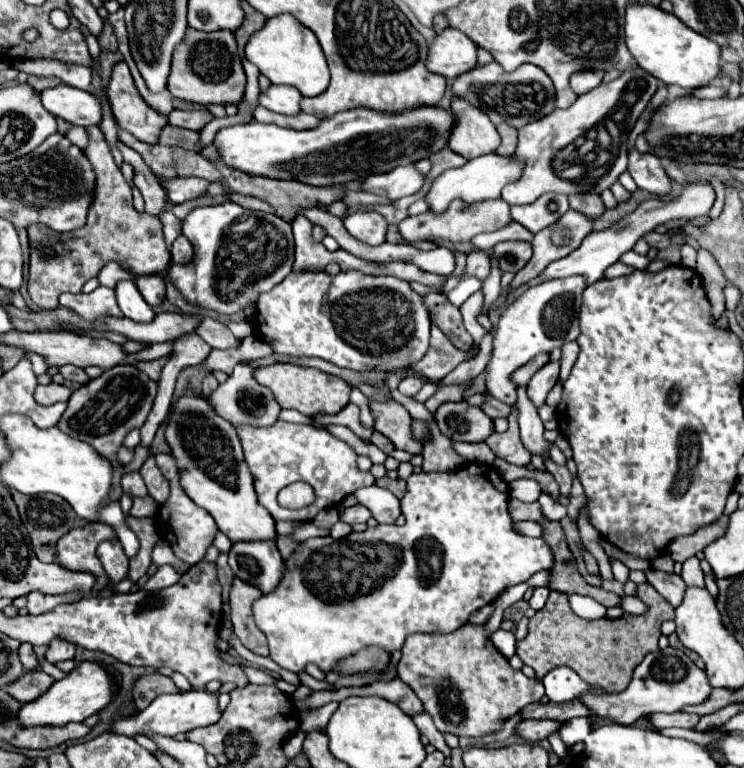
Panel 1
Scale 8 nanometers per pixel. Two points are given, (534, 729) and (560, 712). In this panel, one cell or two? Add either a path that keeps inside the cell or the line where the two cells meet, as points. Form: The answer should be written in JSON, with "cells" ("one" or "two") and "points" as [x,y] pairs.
{"cells":"two","points":[[523,719],[550,719],[557,720],[563,723]]}

